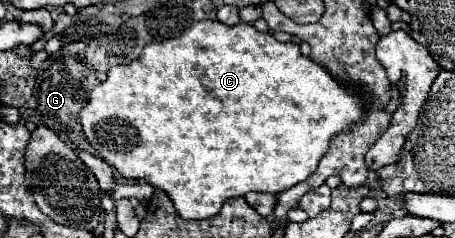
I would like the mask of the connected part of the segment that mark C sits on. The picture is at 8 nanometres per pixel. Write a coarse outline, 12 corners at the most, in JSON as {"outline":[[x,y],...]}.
{"outline":[[197,21],[79,121],[185,221],[305,181],[357,89]]}

